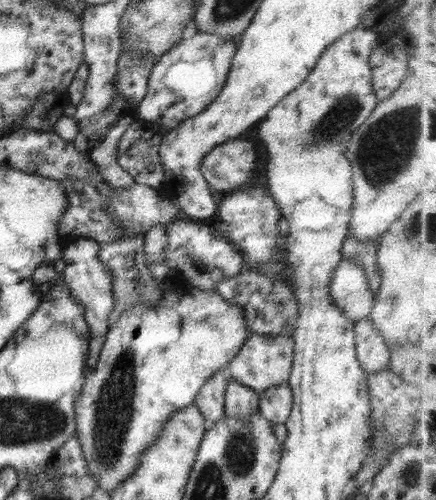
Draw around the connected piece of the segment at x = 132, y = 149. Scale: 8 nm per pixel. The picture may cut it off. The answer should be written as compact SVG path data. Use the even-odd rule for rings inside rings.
M136 116L134 120L133 124L125 129L119 140L117 163L133 177L135 183L154 188L155 190L161 190L165 179L165 170L163 164L160 162L158 149L169 129L157 123L143 121L143 119Z

